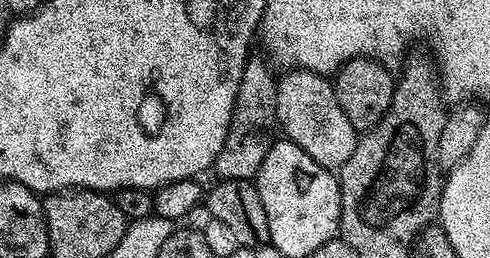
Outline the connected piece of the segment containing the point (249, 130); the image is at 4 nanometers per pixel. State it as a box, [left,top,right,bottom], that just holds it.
[213,53,278,180]

